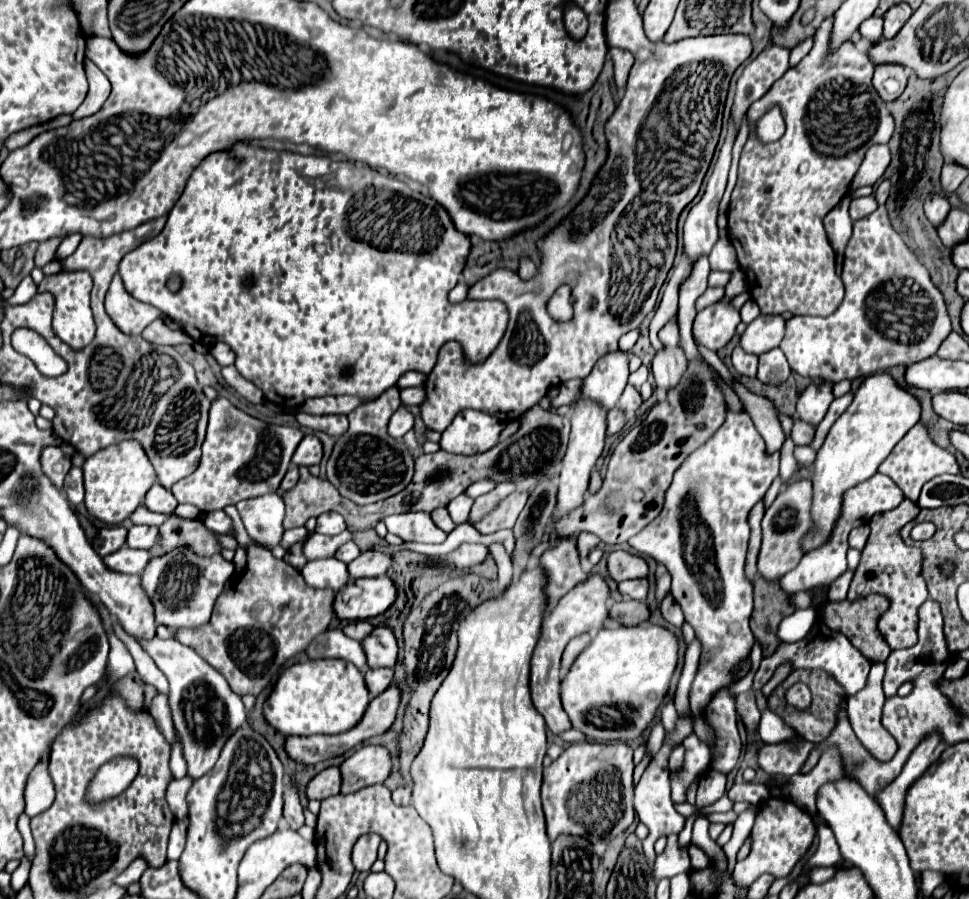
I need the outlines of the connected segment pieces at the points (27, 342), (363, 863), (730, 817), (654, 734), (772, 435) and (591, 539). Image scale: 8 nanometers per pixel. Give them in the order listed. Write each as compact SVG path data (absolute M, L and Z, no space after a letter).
M16 330L12 336L12 346L22 352L24 356L32 358L32 362L38 366L38 370L44 376L60 376L64 374L68 368L66 360L60 358L48 344L44 338L40 338L40 334L32 332L32 330Z
M364 834L358 838L354 852L352 852L352 860L358 872L368 872L370 866L376 862L376 852L378 852L380 842L382 838L376 834Z
M729 811L725 813L711 813L707 815L702 815L710 820L710 822L719 822L723 824L733 824L737 819L737 814L734 811Z
M658 720L654 726L652 726L652 730L650 730L650 742L648 742L648 752L652 752L652 756L662 748L662 744L664 744L664 726L662 726L662 722Z
M736 382L736 394L746 402L748 414L750 414L756 430L760 432L760 436L766 442L767 453L771 454L776 452L776 450L780 450L780 446L784 442L784 432L780 428L778 410L774 408L774 404L768 398L764 398L764 396L752 394L740 382Z
M582 532L582 534L578 536L578 542L576 542L580 558L588 558L590 550L594 550L598 544L600 544L600 538L598 538L598 536L594 536L594 534L588 534L588 532Z

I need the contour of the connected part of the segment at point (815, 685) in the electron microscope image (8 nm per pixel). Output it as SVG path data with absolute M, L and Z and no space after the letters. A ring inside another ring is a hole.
M794 670L768 698L768 706L778 712L790 726L794 726L798 732L802 732L804 738L808 738L810 742L820 742L824 740L824 736L830 736L832 726L836 726L836 708L840 708L840 684L836 684L836 680L832 680L832 676L828 676L828 672L812 672L812 670ZM796 682L804 682L810 692L812 692L812 704L806 710L798 710L794 706L790 706L786 702L786 690L790 686L794 686Z

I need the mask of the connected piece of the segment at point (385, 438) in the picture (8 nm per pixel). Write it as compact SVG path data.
M388 388L376 400L358 406L354 412L348 414L350 428L344 432L328 458L326 470L328 480L336 486L336 490L356 504L374 504L384 498L390 498L402 492L414 476L414 458L410 456L408 448L394 440L388 434L388 420L398 410L398 392L396 388Z

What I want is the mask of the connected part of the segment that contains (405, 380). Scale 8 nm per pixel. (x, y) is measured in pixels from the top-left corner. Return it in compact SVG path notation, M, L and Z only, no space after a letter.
M408 372L408 374L404 374L404 376L402 376L402 380L398 380L398 382L396 382L396 388L400 390L400 388L408 388L408 386L422 386L422 384L424 384L424 380L426 380L426 376L424 376L424 374Z

